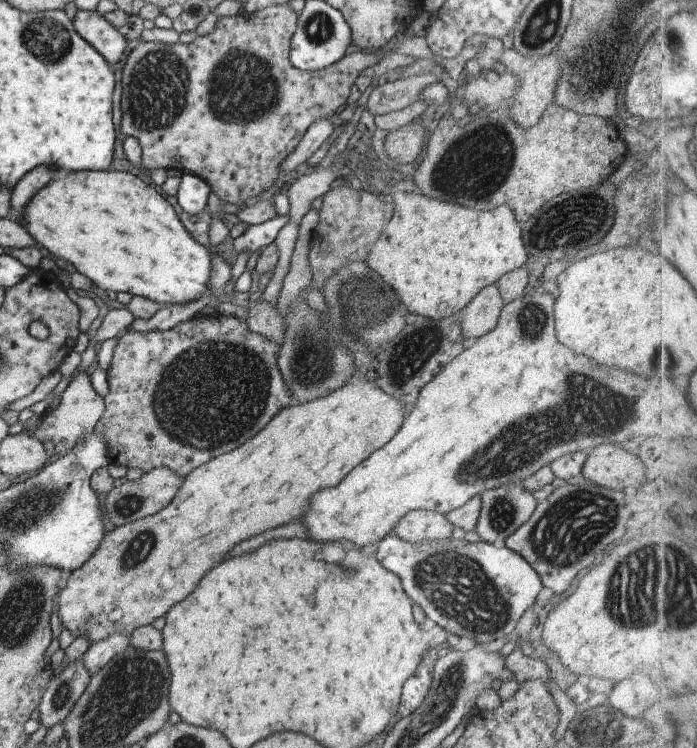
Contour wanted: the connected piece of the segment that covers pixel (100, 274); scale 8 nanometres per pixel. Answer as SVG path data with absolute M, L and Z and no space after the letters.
M124 171L67 172L45 184L23 207L20 222L43 253L73 265L76 272L106 292L128 292L157 304L184 305L202 296L211 260L206 247L195 242L170 204L151 186Z

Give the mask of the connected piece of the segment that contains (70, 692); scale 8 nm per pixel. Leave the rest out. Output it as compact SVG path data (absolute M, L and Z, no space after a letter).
M80 658L51 677L37 706L40 726L49 729L61 722L69 714L82 690L85 690L89 679L90 676Z

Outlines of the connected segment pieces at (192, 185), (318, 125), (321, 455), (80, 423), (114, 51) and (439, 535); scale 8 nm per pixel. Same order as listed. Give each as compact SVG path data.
M185 174L180 177L175 202L178 202L183 212L190 215L206 212L209 190L203 179L197 175Z
M321 118L314 121L301 137L296 148L293 149L278 166L281 174L293 170L297 165L300 165L303 160L313 154L323 141L328 140L332 136L334 130L332 127L328 119Z
M355 376L324 397L281 409L253 438L200 464L182 478L165 467L155 467L134 481L111 488L105 494L101 512L115 527L103 535L85 564L63 580L56 612L62 628L74 639L83 636L92 645L112 634L128 636L137 627L150 625L193 592L201 576L235 544L299 518L309 508L309 498L315 492L335 488L359 462L397 432L406 414L403 404L391 387L382 391L378 384L367 384Z
M79 371L72 376L71 381L63 390L59 405L53 410L53 413L47 417L39 418L41 429L28 433L41 439L44 446L51 449L57 457L67 452L77 442L88 437L98 420L103 418L103 414L103 398L100 398L93 389L90 376L85 371Z
M77 9L71 22L75 32L111 66L119 60L126 42L123 33L111 26L97 11Z
M413 509L405 513L397 526L391 528L395 535L408 543L435 542L449 538L453 530L444 515L425 509Z

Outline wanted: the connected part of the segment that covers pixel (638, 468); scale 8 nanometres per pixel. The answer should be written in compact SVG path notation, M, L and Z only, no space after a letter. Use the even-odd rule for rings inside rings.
M601 444L586 455L580 472L585 481L603 488L611 490L633 488L632 495L637 498L637 489L646 477L643 468L644 464L633 454L617 446Z

